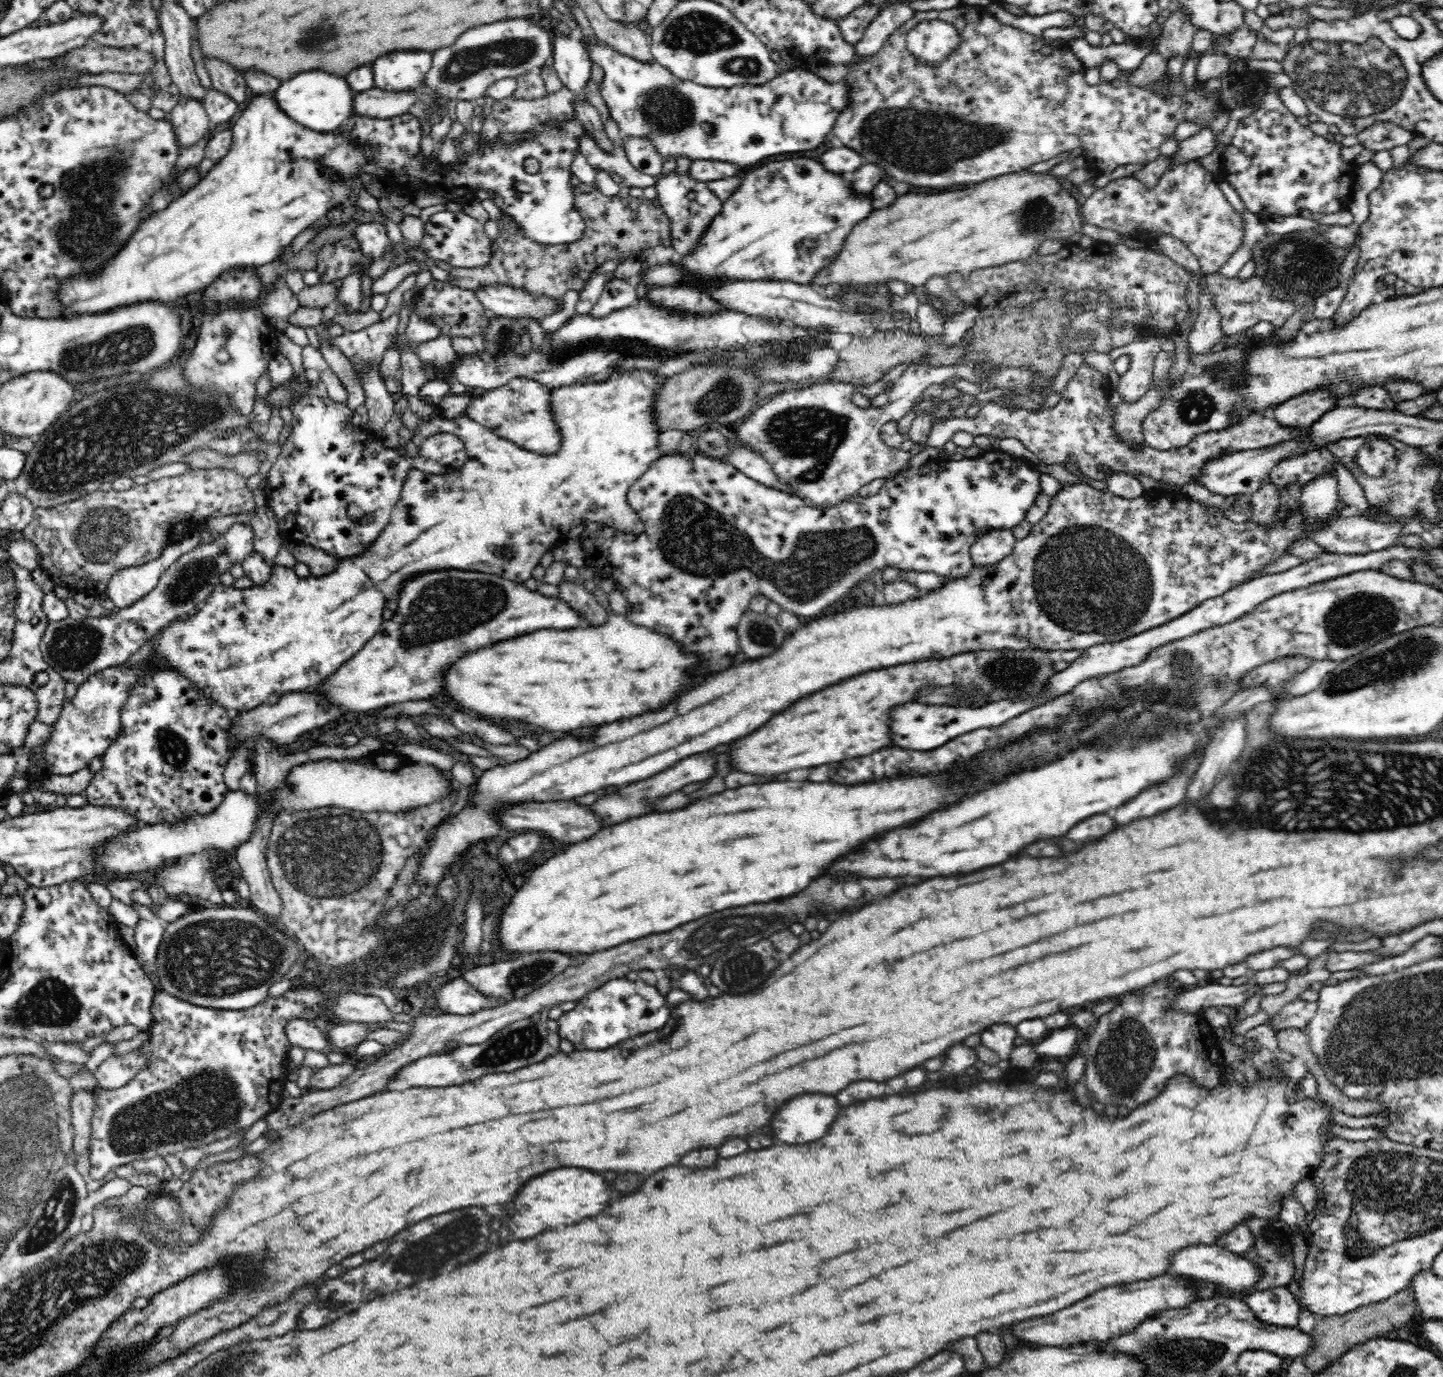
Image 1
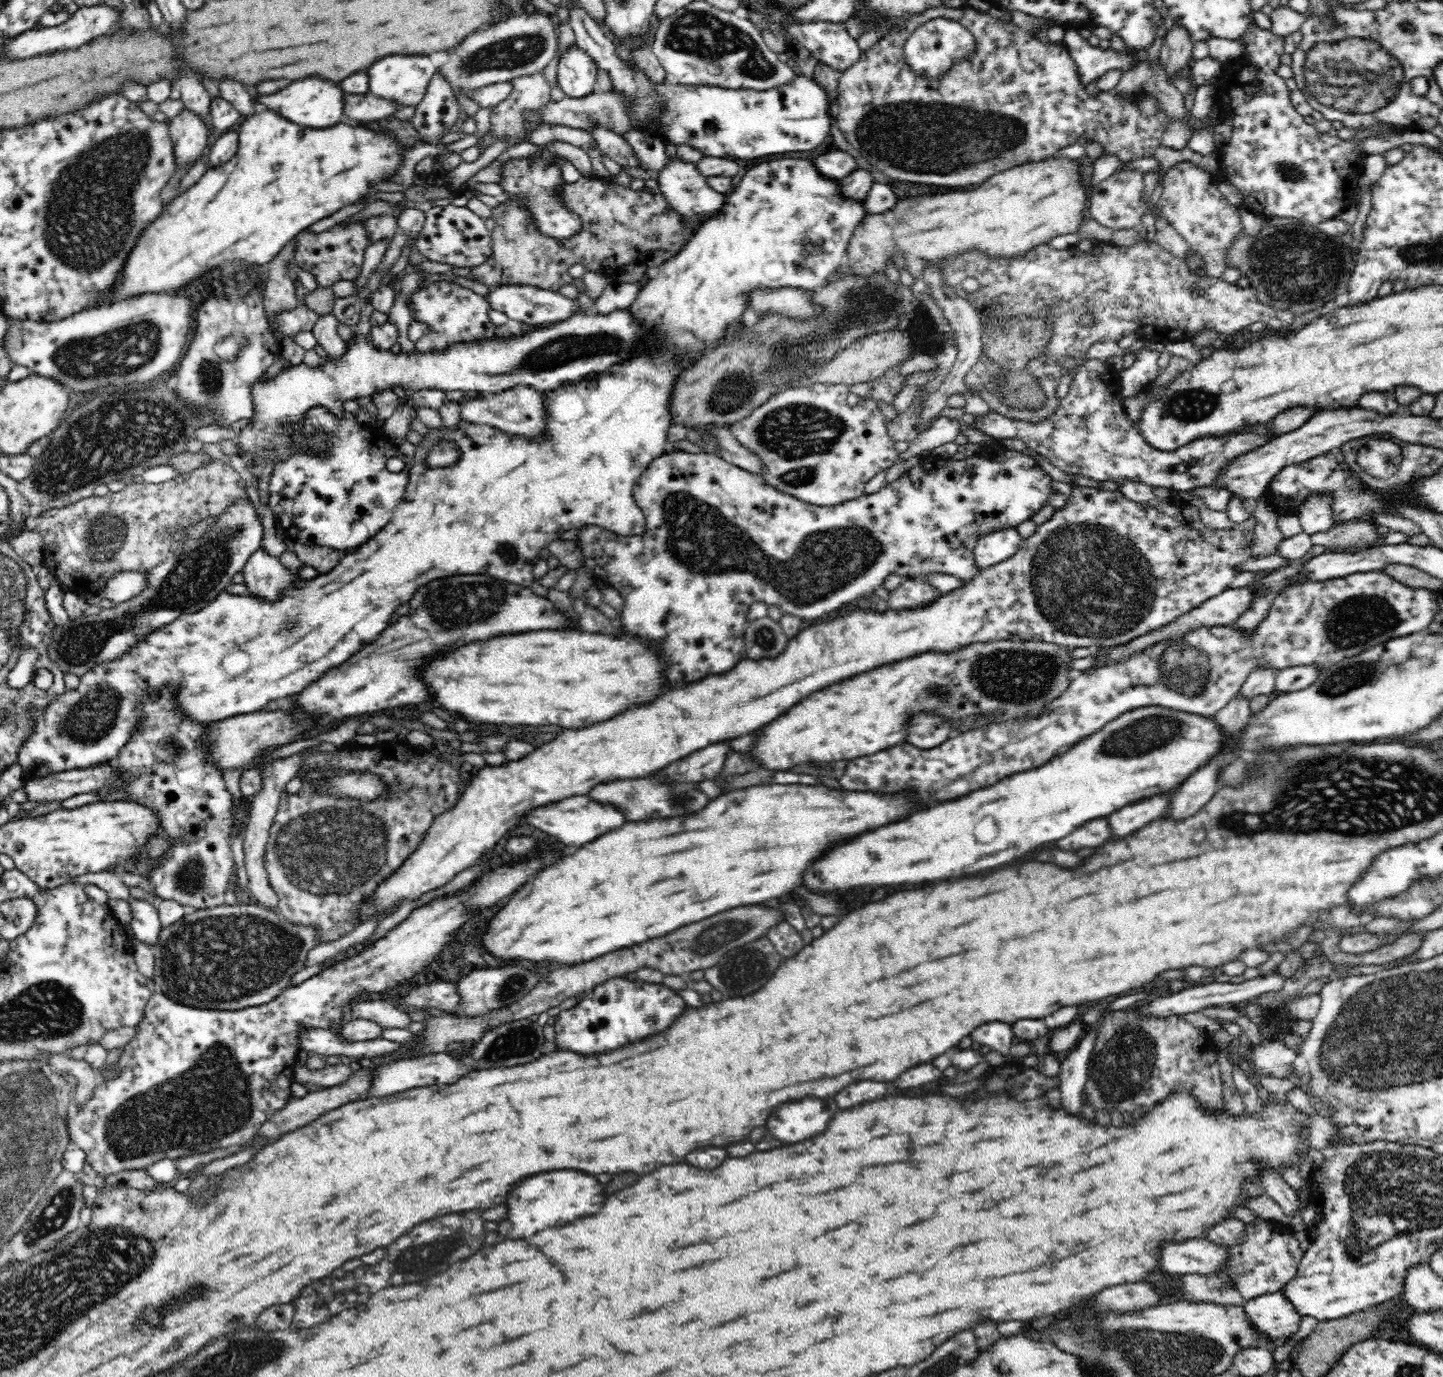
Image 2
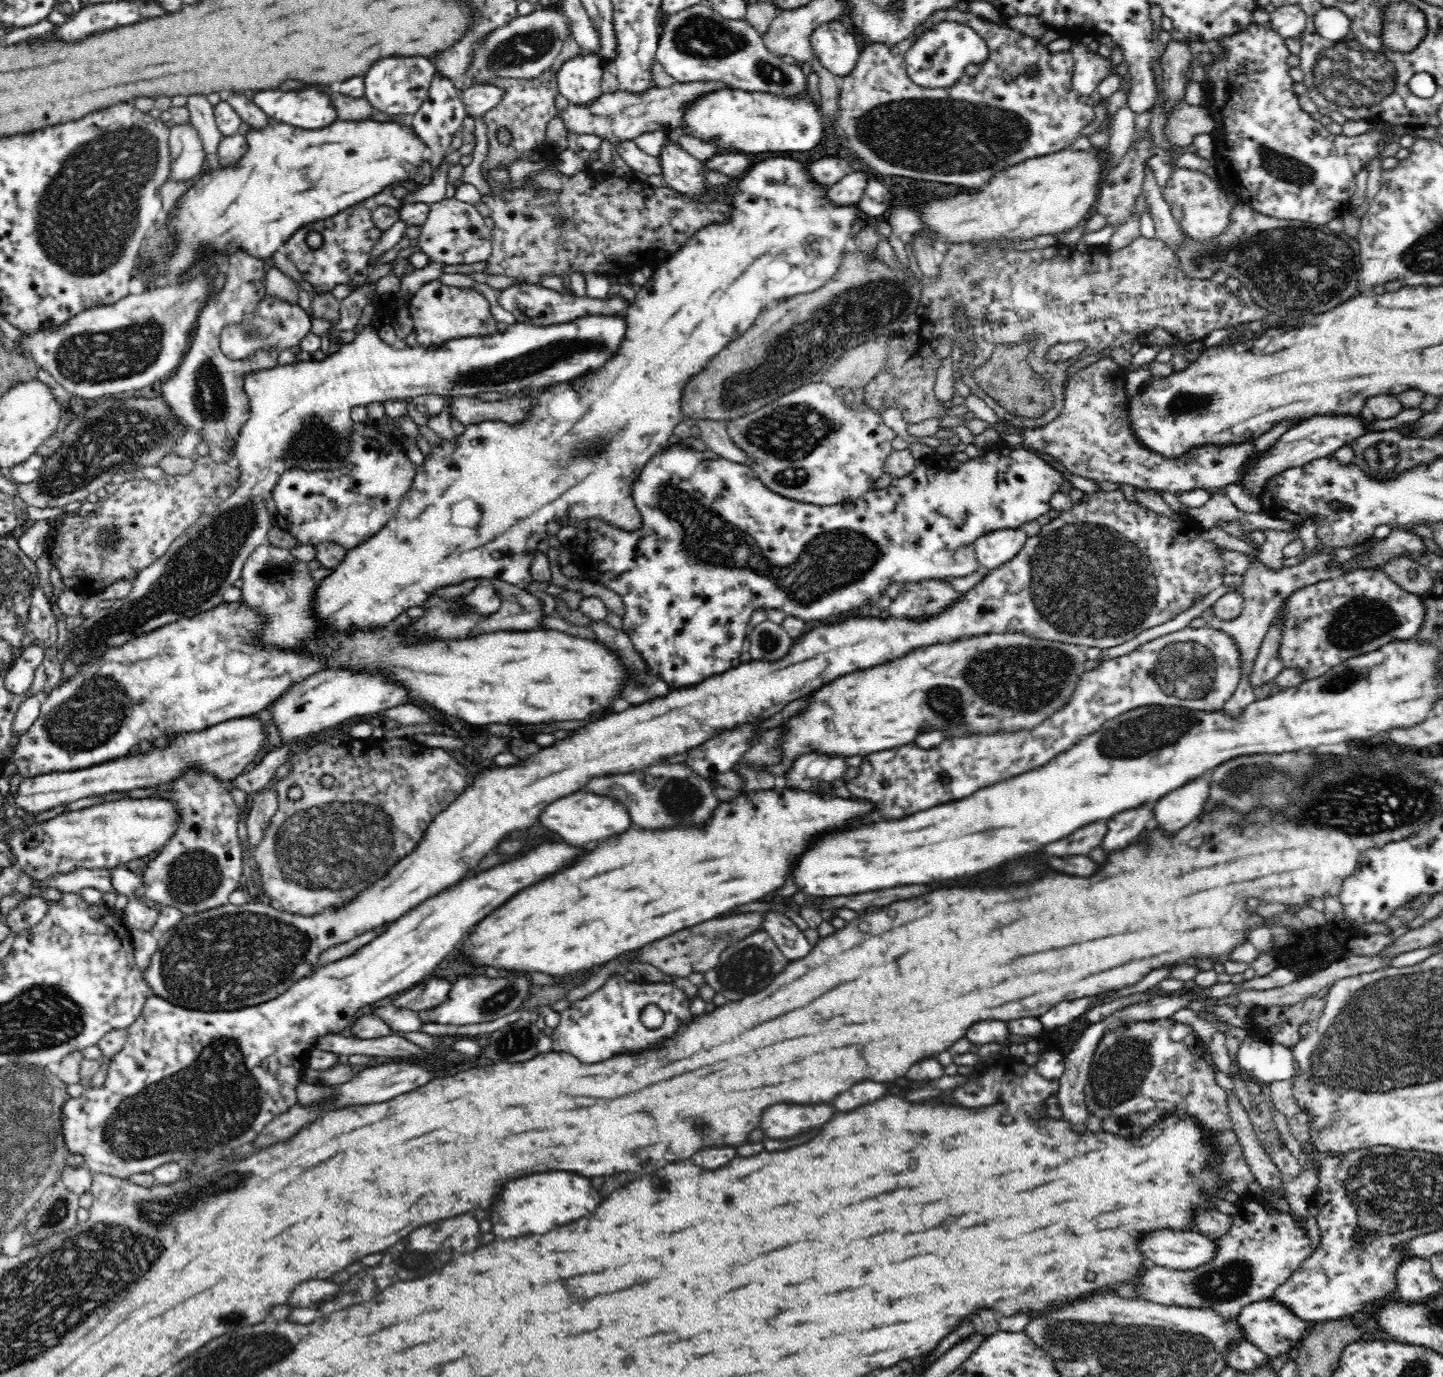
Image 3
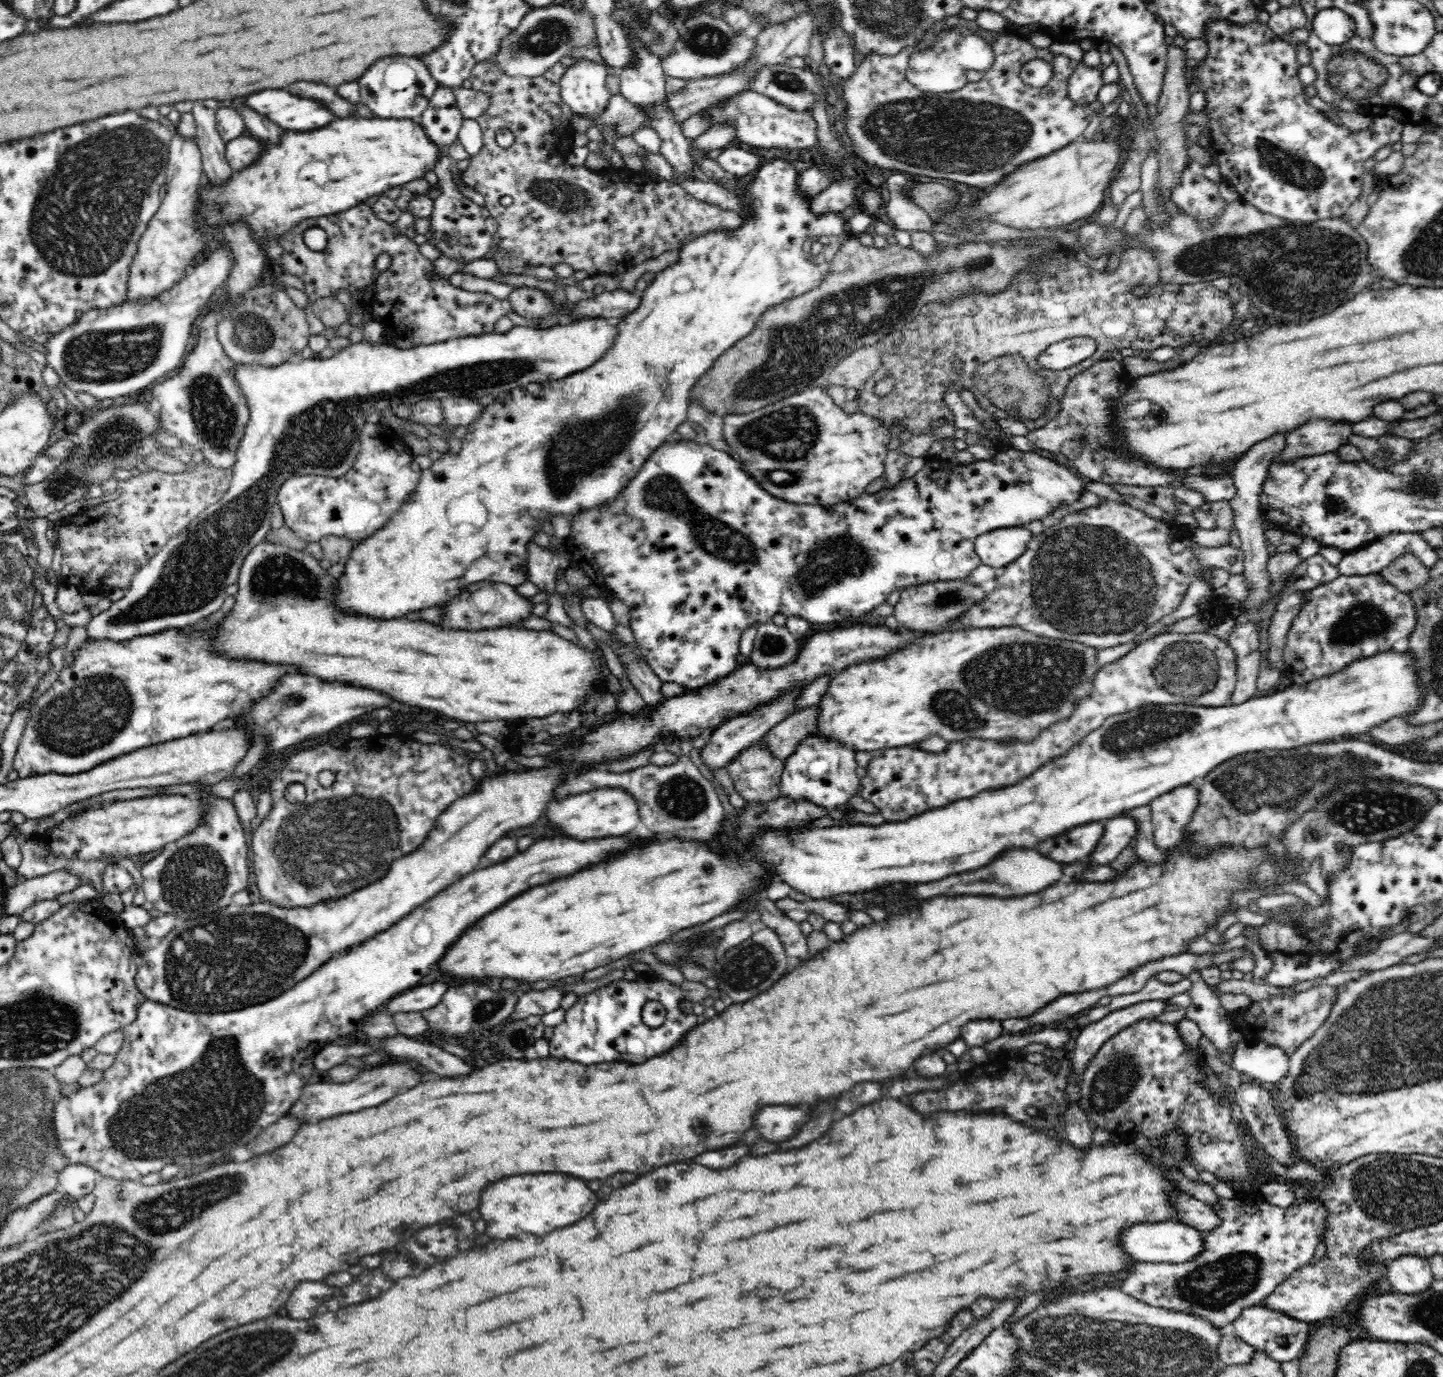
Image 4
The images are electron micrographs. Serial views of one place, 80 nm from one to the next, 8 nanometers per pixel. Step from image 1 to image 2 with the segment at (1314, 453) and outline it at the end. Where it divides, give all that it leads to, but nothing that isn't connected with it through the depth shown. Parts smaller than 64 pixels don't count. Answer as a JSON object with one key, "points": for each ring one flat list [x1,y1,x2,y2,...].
{"points":[[1335,452,1320,454,1316,458,1311,458,1306,462,1296,462,1290,466,1284,466,1265,489,1265,496,1271,500,1271,504,1278,508,1278,512,1283,513,1281,509,1286,508,1295,512,1295,509,1306,500,1306,496,1316,494,1316,492,1324,492,1329,490,1333,494,1333,510,1334,520,1352,520,1352,518,1361,518,1362,520,1370,520,1368,510,1374,512,1384,512,1380,507,1382,497,1372,493,1370,489,1366,489,1359,480,1351,474,1347,467,1340,465,1336,459]]}

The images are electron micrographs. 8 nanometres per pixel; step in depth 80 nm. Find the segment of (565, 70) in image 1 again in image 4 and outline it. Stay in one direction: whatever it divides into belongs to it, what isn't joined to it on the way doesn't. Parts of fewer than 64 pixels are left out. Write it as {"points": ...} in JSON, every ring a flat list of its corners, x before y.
{"points":[[589,59,578,60,560,78,561,97,582,116,594,118,606,108,611,94,606,90,607,65]]}

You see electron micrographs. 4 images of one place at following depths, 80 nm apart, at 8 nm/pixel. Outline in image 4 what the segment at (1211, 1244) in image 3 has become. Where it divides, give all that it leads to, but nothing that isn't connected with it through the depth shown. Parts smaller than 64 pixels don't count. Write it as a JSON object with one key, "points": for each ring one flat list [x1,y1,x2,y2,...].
{"points":[[1160,1222,1160,1224,1140,1224,1124,1232,1122,1244,1126,1254,1140,1262,1165,1262,1180,1264,1190,1262,1205,1249,1205,1234,1181,1222]]}

